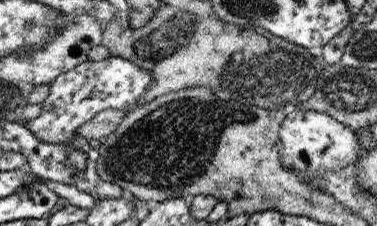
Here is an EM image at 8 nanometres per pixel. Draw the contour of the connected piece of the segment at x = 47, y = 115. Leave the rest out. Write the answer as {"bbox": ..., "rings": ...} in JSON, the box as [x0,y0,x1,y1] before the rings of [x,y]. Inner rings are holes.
{"bbox":[22,56,152,170],"rings":[[[109,56],[106,60],[86,60],[82,64],[56,77],[50,84],[51,92],[40,103],[42,112],[37,118],[23,121],[22,124],[39,141],[48,144],[62,144],[66,150],[65,164],[74,166],[74,170],[86,170],[86,153],[71,148],[78,136],[76,130],[84,122],[94,118],[106,109],[127,109],[147,92],[152,83],[152,74],[148,70],[132,64],[130,60]]]}

